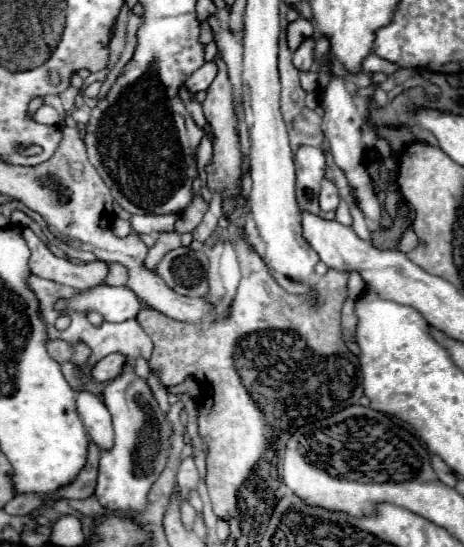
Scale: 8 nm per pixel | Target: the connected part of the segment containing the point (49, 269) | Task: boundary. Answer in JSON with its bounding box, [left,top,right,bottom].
[23,227,107,291]

